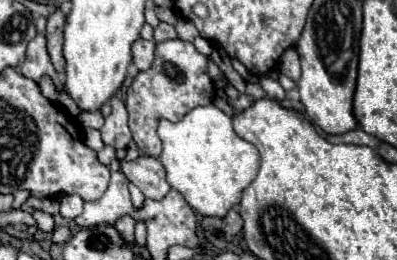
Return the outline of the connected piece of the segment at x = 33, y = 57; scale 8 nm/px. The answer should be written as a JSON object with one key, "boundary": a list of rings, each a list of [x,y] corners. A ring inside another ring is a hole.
{"boundary":[[[36,35],[26,49],[26,61],[18,67],[18,71],[24,77],[30,77],[34,81],[38,81],[44,75],[50,75],[52,79],[56,77],[56,71],[50,63],[48,51],[46,51],[46,37],[44,35]]]}

